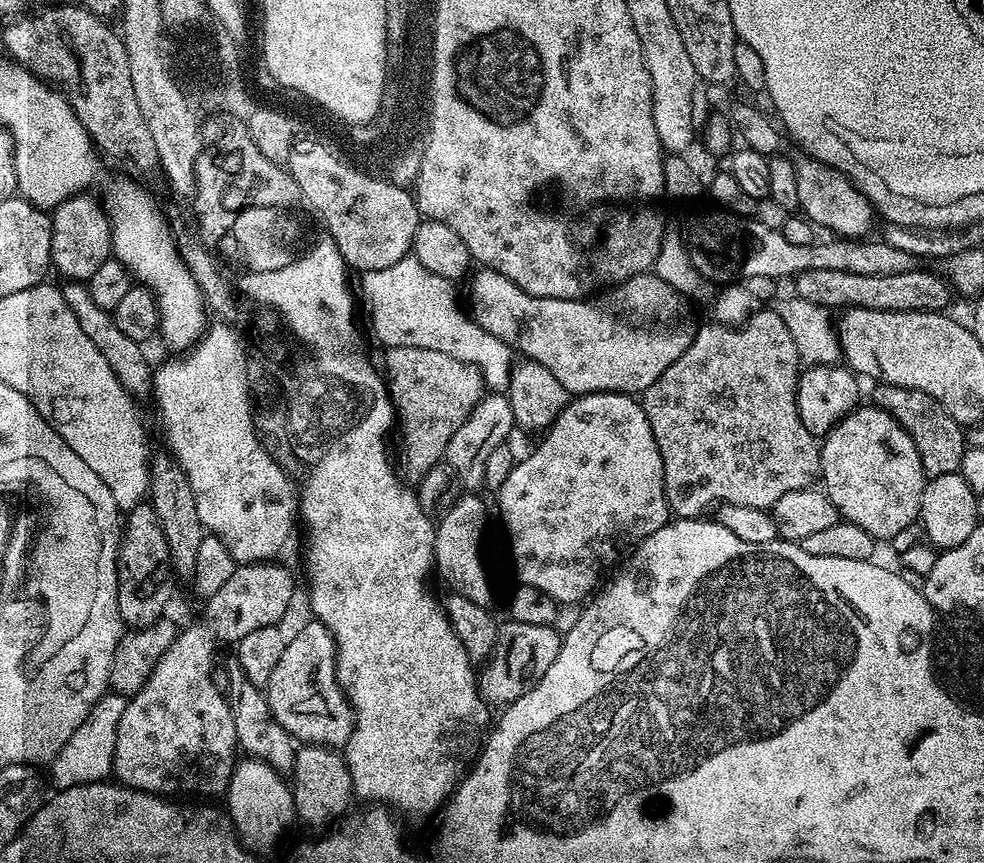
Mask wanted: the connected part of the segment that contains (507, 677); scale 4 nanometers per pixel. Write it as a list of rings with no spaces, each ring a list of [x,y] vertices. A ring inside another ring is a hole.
[[[509,619],[508,624],[501,623],[496,633],[496,647],[488,657],[478,676],[480,694],[489,705],[507,706],[513,700],[522,698],[536,683],[554,666],[554,658],[558,658],[558,650],[562,639],[561,633],[555,632],[550,624],[546,626],[530,626],[526,622]]]

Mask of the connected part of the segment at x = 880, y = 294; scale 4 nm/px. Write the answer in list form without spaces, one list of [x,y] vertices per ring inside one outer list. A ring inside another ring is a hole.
[[[806,270],[794,277],[795,295],[829,310],[873,308],[883,312],[938,312],[947,309],[953,289],[943,275],[911,270],[890,274],[854,274],[846,270]]]

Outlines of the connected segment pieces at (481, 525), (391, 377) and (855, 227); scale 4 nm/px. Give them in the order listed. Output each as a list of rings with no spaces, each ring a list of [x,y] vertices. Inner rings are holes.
[[[464,496],[454,504],[447,509],[448,513],[445,511],[439,517],[441,520],[436,524],[434,551],[439,571],[441,568],[448,575],[449,582],[456,587],[453,589],[470,598],[470,602],[491,605],[492,576],[488,573],[488,548],[484,545],[488,540],[488,508],[476,496]]]
[[[398,346],[388,348],[385,353],[382,372],[390,389],[398,432],[400,428],[398,468],[405,481],[418,482],[426,470],[444,460],[444,451],[454,430],[470,418],[474,406],[484,399],[484,376],[473,364],[450,358],[450,354],[442,354],[442,350]]]
[[[799,151],[787,153],[788,161],[794,166],[798,178],[799,211],[811,220],[813,225],[821,229],[829,228],[830,231],[836,232],[832,234],[837,237],[867,237],[869,235],[867,232],[872,228],[872,216],[874,217],[874,209],[870,201],[837,168],[823,164],[821,160],[813,160],[807,151]]]

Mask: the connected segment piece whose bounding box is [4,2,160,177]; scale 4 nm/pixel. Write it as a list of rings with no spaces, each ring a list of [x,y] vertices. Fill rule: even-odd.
[[[76,2],[36,11],[17,15],[5,23],[8,25],[4,28],[4,48],[9,52],[5,53],[36,76],[47,78],[64,93],[97,153],[107,163],[109,160],[112,164],[121,164],[128,171],[125,173],[137,177],[155,173],[160,167],[158,150],[146,118],[142,118],[142,110],[138,110],[138,98],[134,98],[130,62],[126,62],[121,33]]]

